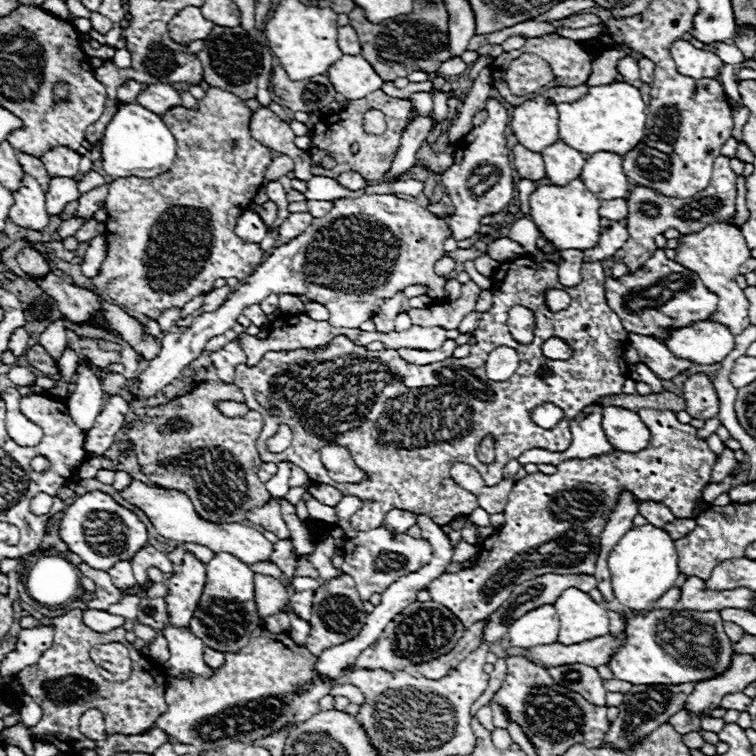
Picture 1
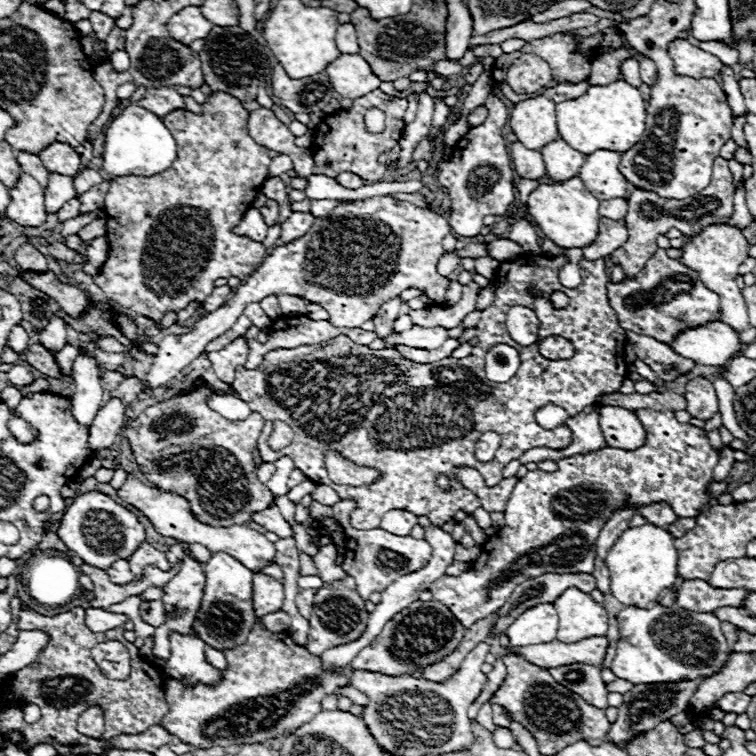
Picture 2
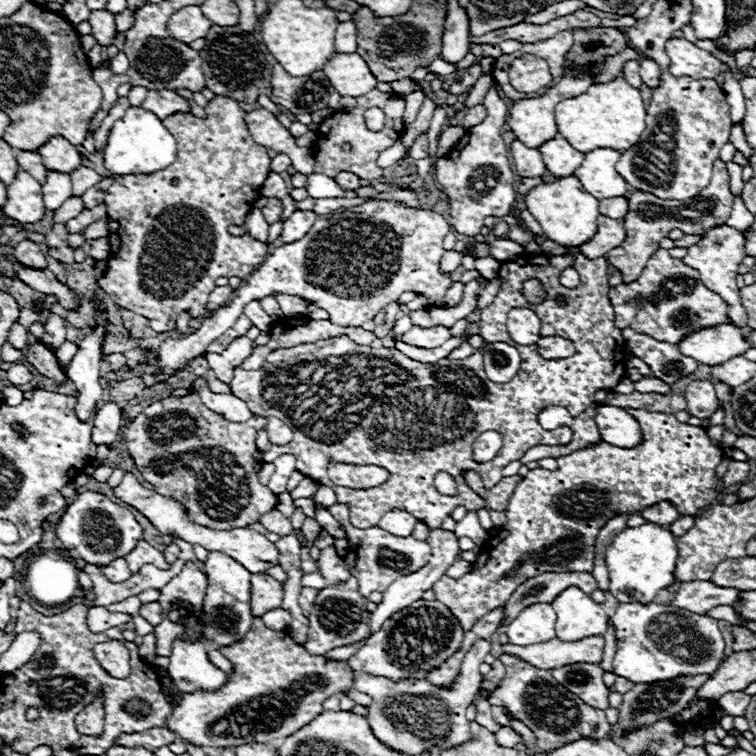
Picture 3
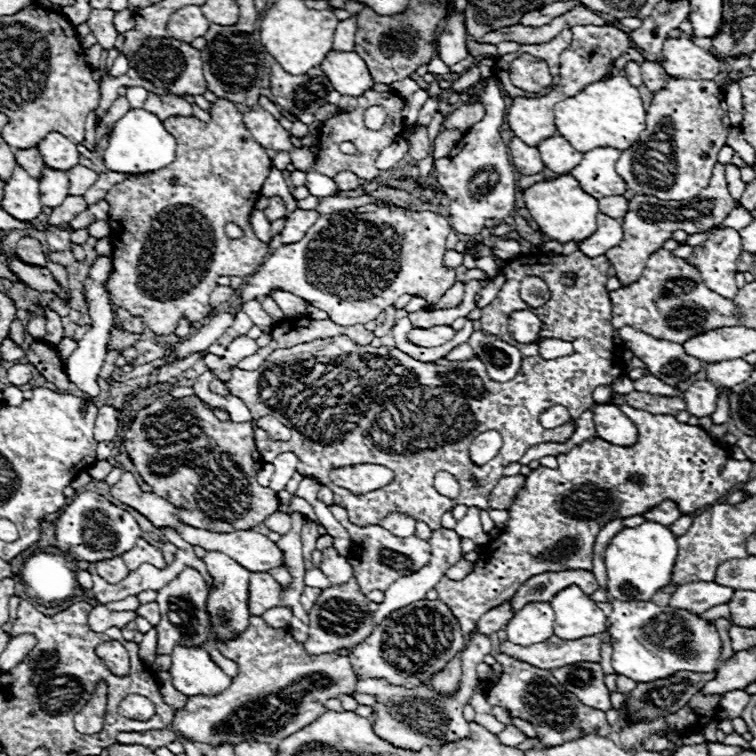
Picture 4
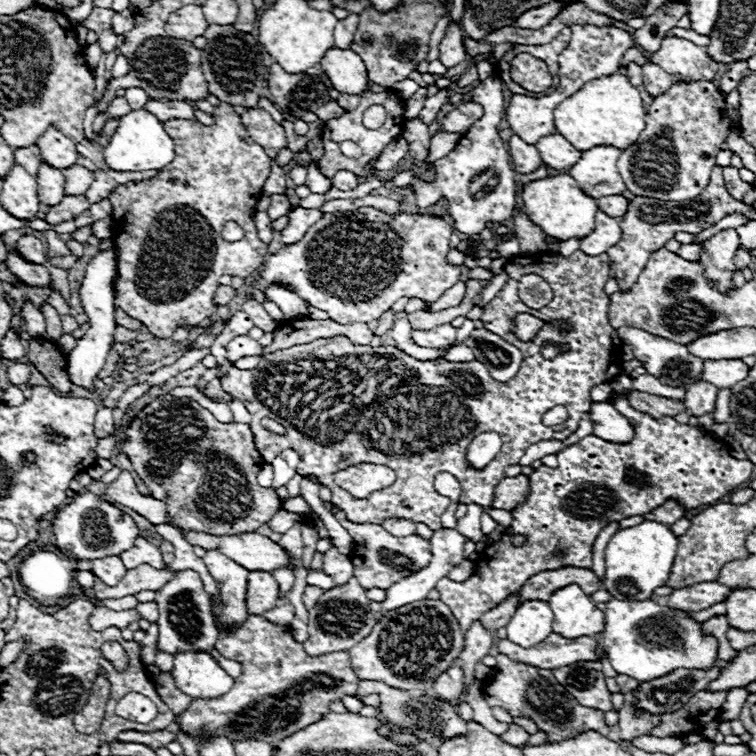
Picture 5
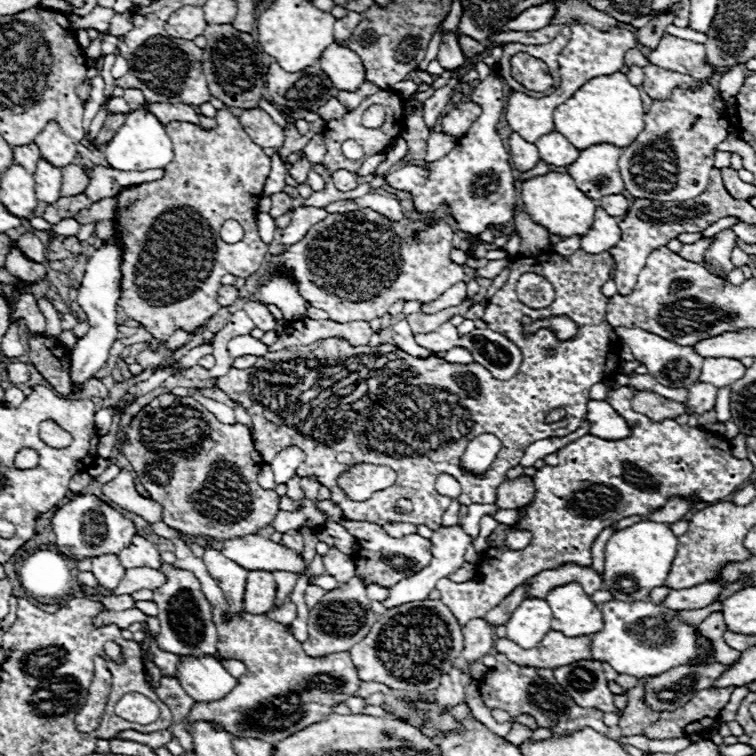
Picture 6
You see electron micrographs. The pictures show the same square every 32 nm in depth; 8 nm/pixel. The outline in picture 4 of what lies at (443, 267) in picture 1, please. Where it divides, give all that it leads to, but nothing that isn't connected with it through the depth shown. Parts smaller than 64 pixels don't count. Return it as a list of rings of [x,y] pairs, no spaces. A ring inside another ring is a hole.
[[[447,250],[444,255],[444,266],[447,268],[457,268],[462,265],[464,253],[457,252],[456,250]]]

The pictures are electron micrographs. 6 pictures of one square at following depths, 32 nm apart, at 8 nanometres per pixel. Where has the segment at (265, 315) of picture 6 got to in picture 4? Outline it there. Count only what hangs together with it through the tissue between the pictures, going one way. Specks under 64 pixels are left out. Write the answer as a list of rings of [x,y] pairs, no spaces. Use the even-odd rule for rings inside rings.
[[[258,300],[246,302],[246,304],[242,306],[242,310],[250,316],[250,320],[254,322],[254,326],[258,326],[262,332],[272,332],[272,330],[274,330],[276,322],[264,312],[264,308],[262,308],[262,304],[260,304]]]

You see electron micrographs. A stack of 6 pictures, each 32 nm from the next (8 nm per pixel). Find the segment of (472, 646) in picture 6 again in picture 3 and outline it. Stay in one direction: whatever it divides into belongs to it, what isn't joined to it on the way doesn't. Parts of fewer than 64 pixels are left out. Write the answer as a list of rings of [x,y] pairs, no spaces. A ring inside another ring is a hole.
[[[478,638],[472,644],[472,648],[464,654],[460,676],[452,690],[436,688],[428,684],[426,680],[418,680],[416,684],[404,680],[396,684],[396,682],[384,680],[382,676],[368,676],[368,674],[356,672],[356,690],[374,698],[374,702],[368,706],[370,708],[368,722],[372,726],[372,732],[380,740],[384,740],[388,746],[408,754],[420,754],[422,750],[436,748],[436,746],[444,750],[470,740],[472,734],[468,726],[470,722],[466,720],[466,708],[472,704],[472,698],[480,690],[480,684],[484,680],[478,672],[478,666],[484,662],[486,654],[490,654],[490,642],[484,638]],[[444,704],[446,704],[448,716],[444,716]],[[420,740],[424,740],[424,744],[420,744]]]

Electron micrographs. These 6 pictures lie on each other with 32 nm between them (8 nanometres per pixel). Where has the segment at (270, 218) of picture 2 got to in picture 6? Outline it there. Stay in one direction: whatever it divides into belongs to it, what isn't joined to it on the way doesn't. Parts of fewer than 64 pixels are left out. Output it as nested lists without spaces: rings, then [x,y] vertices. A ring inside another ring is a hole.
[[[278,192],[278,194],[270,196],[270,198],[272,198],[272,208],[270,208],[270,216],[272,218],[278,218],[284,212],[288,212],[288,210],[294,208],[294,200],[286,192]]]

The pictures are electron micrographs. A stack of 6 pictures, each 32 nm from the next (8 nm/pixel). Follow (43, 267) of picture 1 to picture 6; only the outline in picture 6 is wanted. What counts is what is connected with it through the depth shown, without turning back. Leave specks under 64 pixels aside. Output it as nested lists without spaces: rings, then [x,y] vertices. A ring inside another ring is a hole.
[[[26,232],[26,234],[22,234],[18,240],[16,240],[16,246],[30,258],[30,260],[36,260],[36,262],[46,262],[46,258],[44,258],[44,254],[46,254],[46,246],[42,244],[42,240],[36,236],[36,234],[32,234],[32,232]]]

